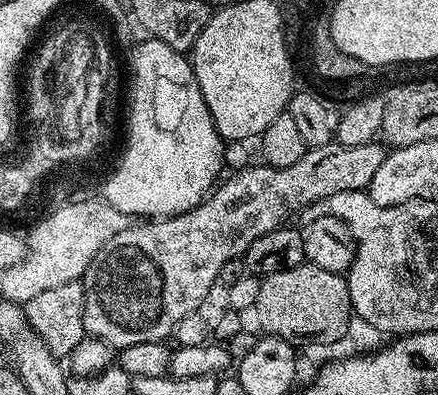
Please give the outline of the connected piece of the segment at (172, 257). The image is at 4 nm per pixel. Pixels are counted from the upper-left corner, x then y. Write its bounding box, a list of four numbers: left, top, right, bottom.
[84,140,385,352]

